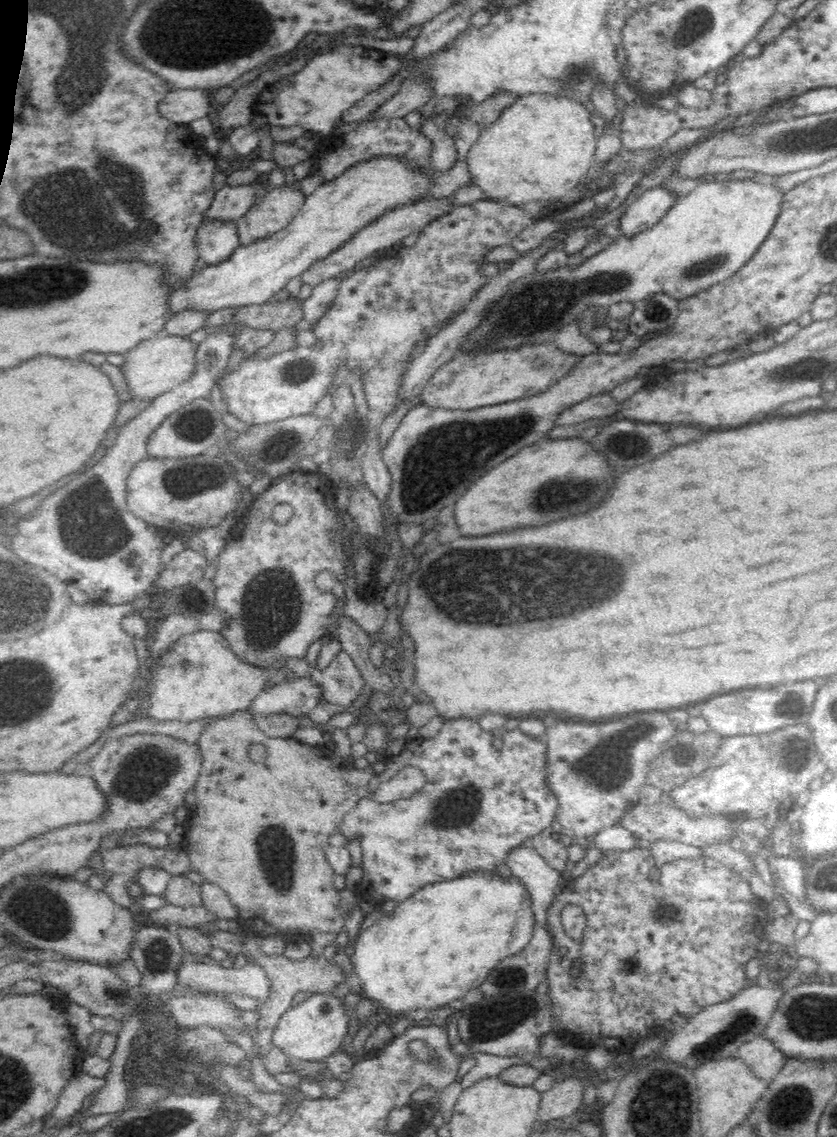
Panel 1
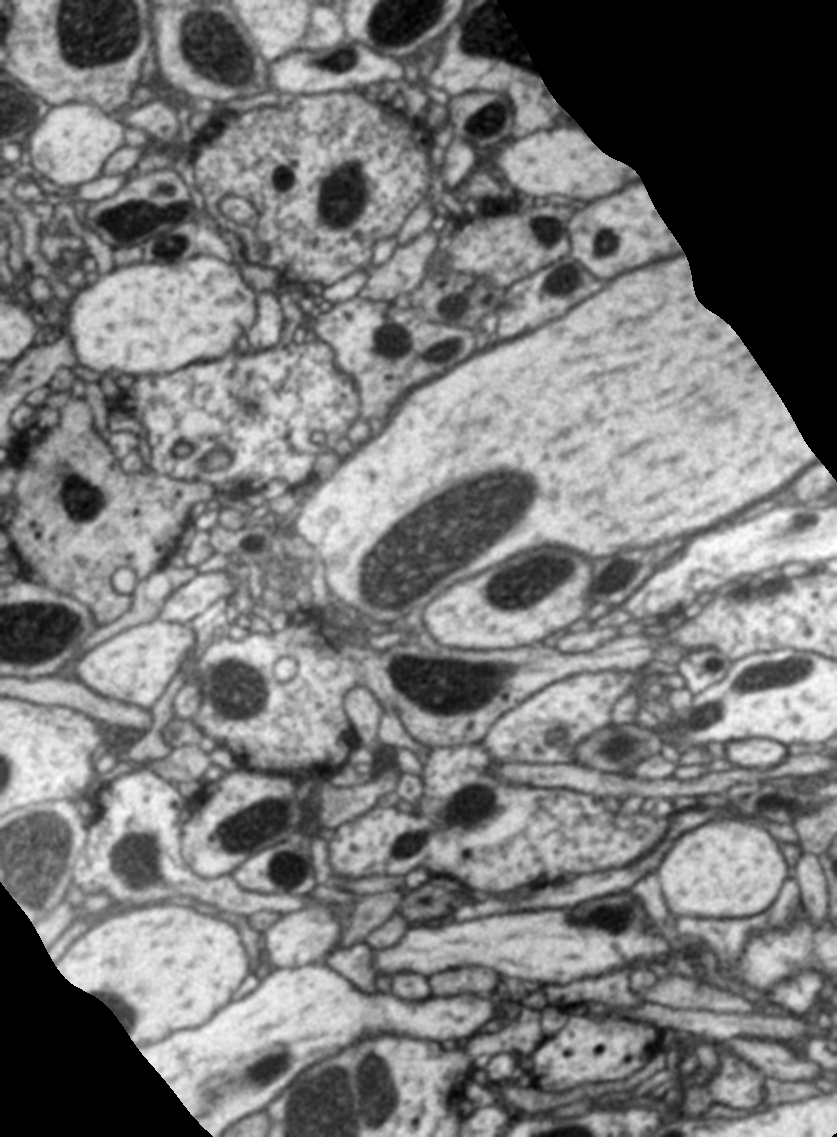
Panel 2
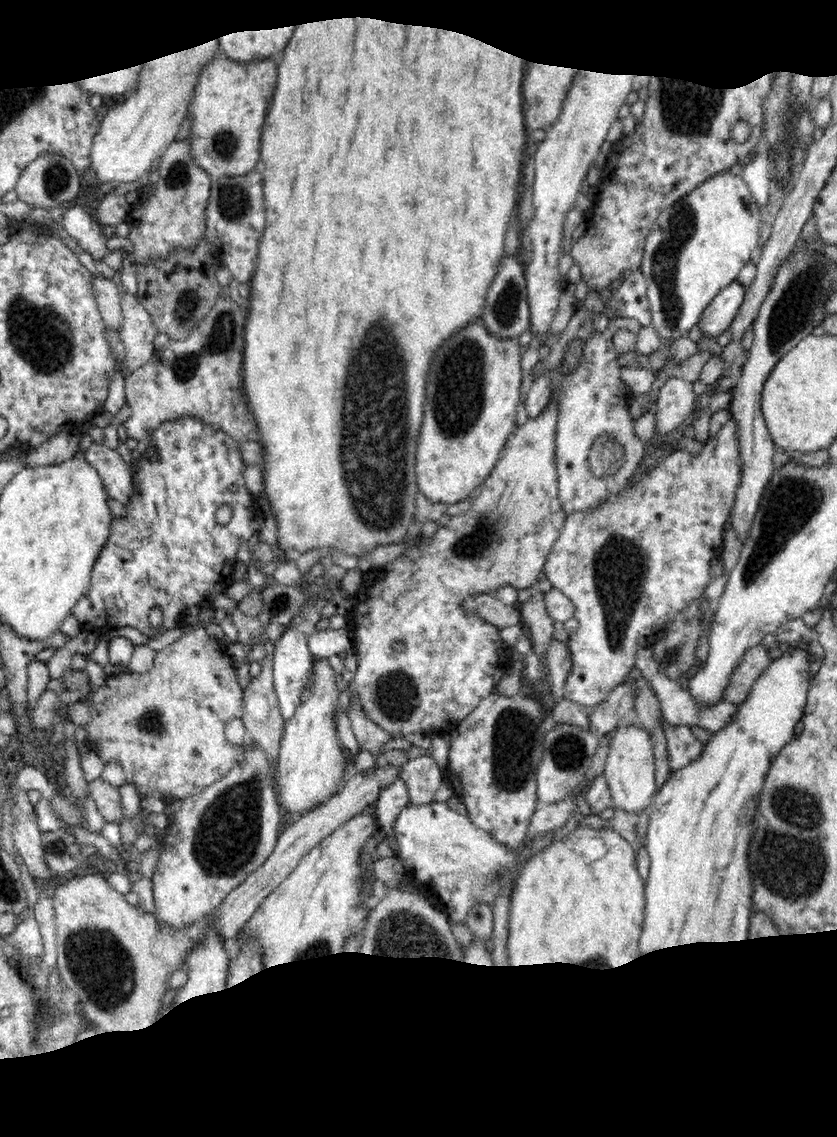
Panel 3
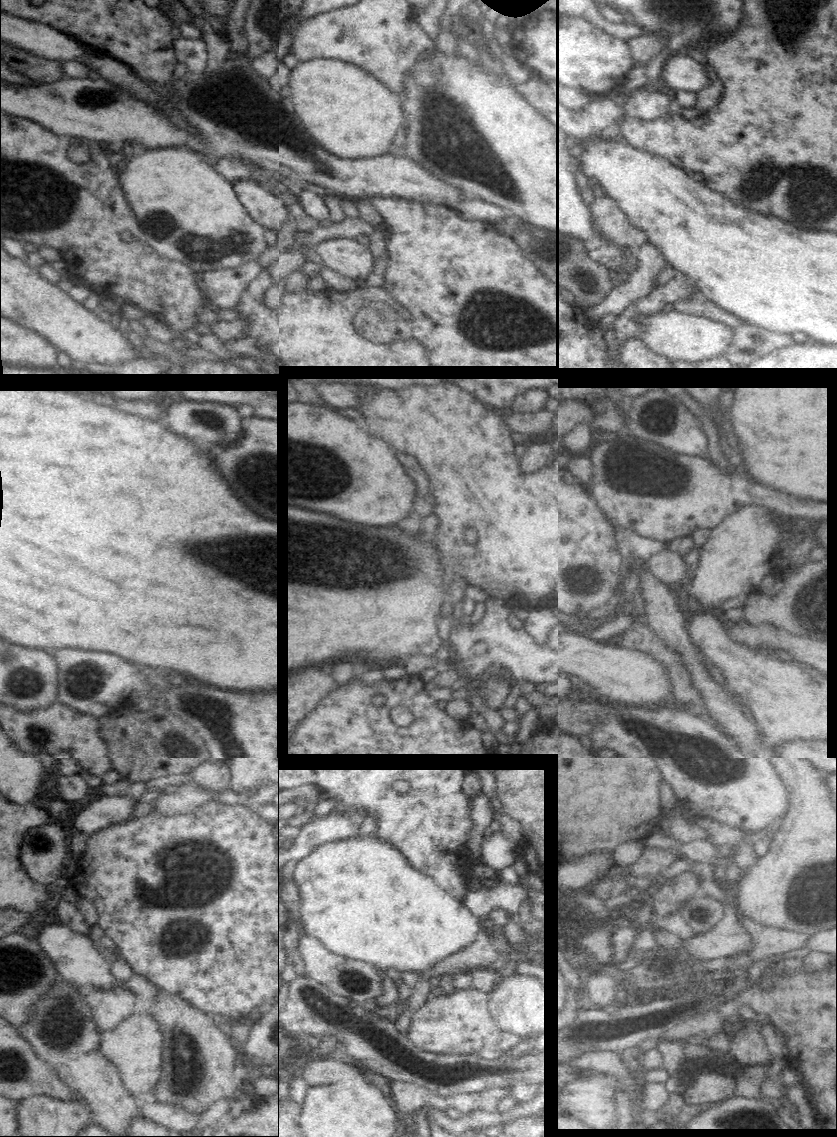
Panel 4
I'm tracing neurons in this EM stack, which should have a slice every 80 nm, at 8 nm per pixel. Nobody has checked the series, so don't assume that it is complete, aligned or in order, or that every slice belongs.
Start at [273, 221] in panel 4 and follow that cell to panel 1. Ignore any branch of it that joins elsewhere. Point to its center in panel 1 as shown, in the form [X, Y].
[642, 214]

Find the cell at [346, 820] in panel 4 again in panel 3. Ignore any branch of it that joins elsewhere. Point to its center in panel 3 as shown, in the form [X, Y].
[116, 476]

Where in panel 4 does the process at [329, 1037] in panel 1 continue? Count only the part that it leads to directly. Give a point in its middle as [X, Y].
[521, 1005]

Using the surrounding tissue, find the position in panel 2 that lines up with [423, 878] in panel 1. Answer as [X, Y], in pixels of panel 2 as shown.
[173, 376]

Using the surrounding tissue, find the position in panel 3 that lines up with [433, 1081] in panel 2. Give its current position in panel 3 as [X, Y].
[823, 754]

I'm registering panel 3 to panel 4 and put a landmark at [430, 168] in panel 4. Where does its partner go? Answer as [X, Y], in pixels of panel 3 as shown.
[765, 483]

